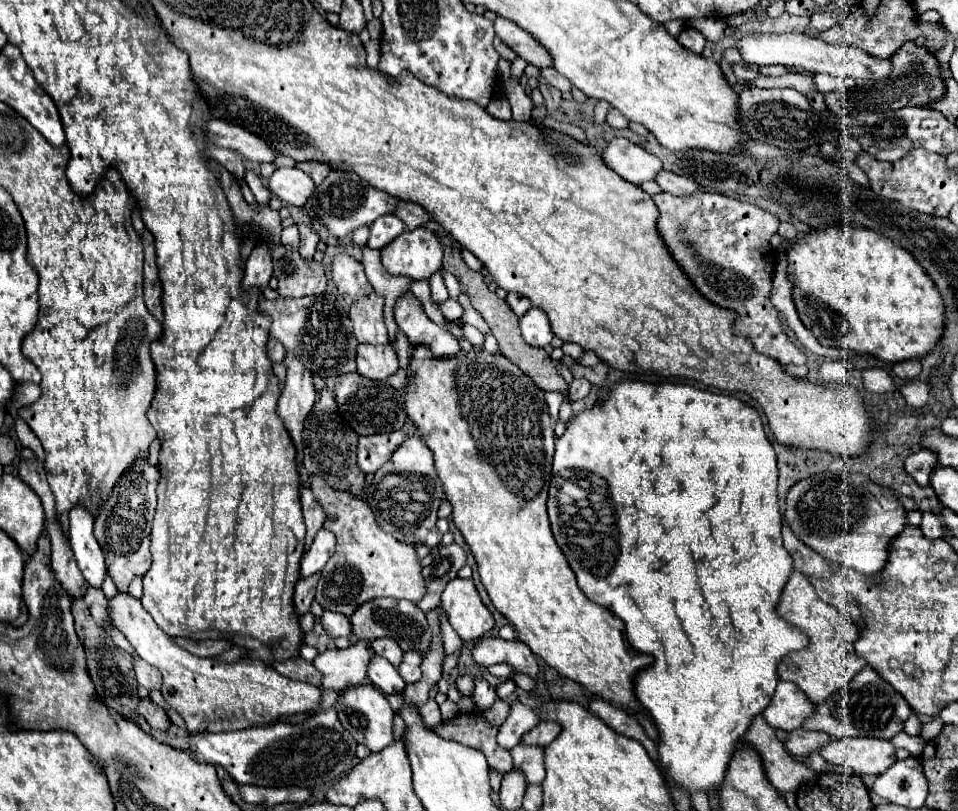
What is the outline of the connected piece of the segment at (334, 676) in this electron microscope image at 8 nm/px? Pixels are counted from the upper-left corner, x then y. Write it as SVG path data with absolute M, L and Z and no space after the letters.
M362 642L348 646L346 650L326 650L312 662L322 674L320 690L346 692L366 680L366 666L372 652Z

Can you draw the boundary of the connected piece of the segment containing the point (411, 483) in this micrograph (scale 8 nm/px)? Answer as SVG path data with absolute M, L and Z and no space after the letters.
M414 436L404 440L394 450L390 460L374 474L374 480L366 490L364 500L372 508L376 522L384 532L406 544L416 544L420 540L424 546L436 548L442 538L442 534L436 530L436 512L442 496L444 492L434 472L432 452L418 436Z

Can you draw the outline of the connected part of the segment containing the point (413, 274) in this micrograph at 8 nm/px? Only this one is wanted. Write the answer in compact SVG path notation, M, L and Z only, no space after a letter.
M406 230L382 250L382 264L394 276L426 280L442 268L442 246L438 238L426 230Z

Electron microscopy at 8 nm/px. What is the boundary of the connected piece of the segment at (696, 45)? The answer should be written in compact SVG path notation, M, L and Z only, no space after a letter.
M690 28L690 30L682 30L682 32L678 34L676 40L678 40L686 50L696 52L696 54L702 54L704 44L706 44L706 38L704 38L698 30L694 30L694 28Z

